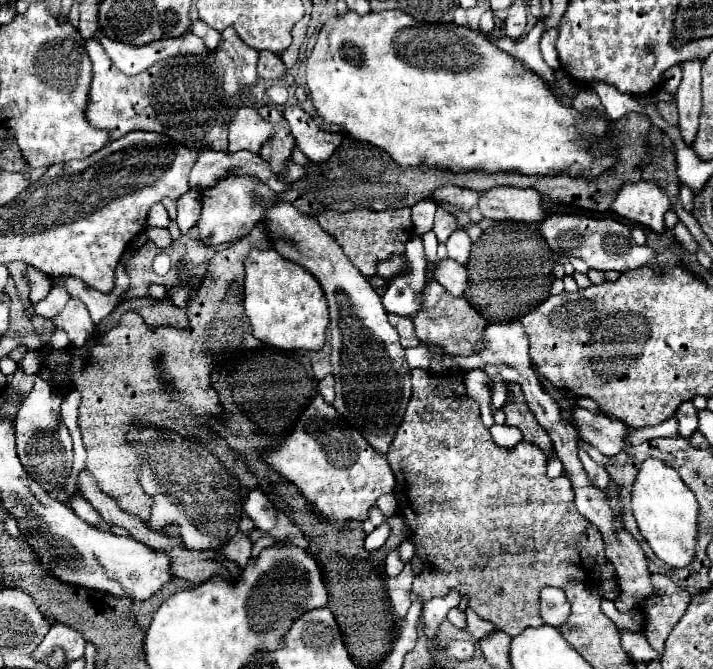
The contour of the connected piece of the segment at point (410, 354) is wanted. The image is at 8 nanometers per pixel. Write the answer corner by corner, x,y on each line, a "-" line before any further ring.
419,344
415,348
407,348
405,350
405,358
407,358
407,364
411,368
425,368
427,370
429,364
431,364
431,360
435,358
435,350

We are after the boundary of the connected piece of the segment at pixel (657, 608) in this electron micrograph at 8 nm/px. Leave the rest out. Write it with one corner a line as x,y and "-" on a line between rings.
653,574
651,576
655,584
655,600
647,600
647,608
641,608
645,616
643,624
643,634
647,636
651,648
655,652
663,652
663,644
667,636
671,634
673,626
679,622
679,618
685,614
691,594
683,588
679,588
671,578
663,574

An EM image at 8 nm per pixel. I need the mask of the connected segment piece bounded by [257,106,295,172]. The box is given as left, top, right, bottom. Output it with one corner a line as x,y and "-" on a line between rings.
259,106
257,112
275,128
273,140
263,144
261,148
261,158
271,164
273,172
279,172
281,164
291,156
291,148
295,146
295,140
289,132
287,120
283,118
281,110
277,110
275,106

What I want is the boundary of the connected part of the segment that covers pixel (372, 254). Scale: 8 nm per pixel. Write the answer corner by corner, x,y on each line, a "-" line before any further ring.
397,208
397,210
351,210
351,212
321,212
317,216
317,222
325,232
329,232
337,244
343,248
345,256
353,260
353,264
361,270
363,276
375,276
375,264
379,260
389,258
391,254
401,254
405,250
405,242
411,238
413,224
411,224
411,210
409,208

